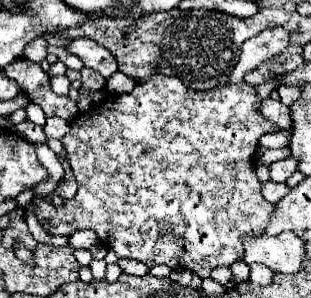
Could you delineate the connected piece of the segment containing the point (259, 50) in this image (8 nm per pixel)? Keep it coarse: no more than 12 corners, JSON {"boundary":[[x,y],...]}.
{"boundary":[[153,76],[61,142],[79,190],[39,222],[209,278],[273,212],[253,158],[279,130],[243,76]]}

